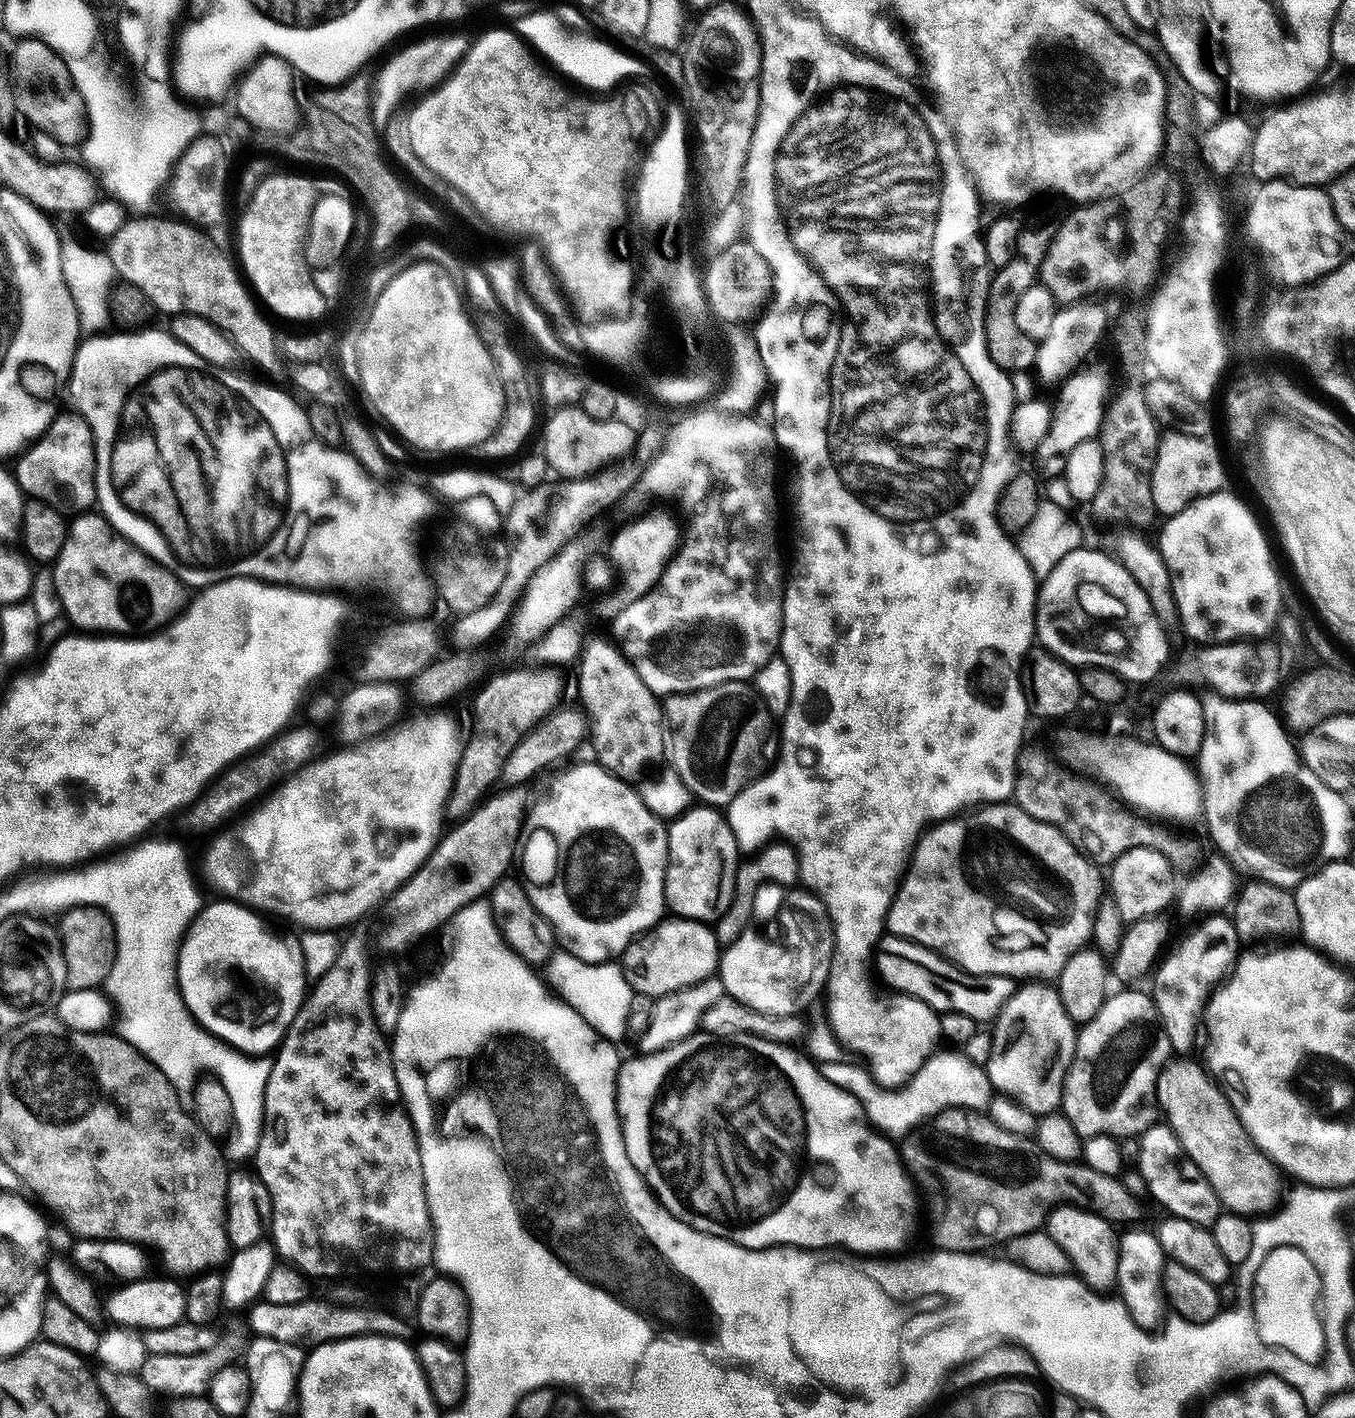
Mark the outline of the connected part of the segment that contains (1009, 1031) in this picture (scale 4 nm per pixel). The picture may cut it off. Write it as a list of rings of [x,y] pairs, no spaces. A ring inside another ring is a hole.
[[[1044,982],[1021,983],[991,1028],[992,1053],[986,1069],[993,1089],[1011,1096],[1037,1118],[1057,1111],[1064,1099],[1064,1079],[1076,1053],[1078,1028],[1066,1014],[1055,987]]]

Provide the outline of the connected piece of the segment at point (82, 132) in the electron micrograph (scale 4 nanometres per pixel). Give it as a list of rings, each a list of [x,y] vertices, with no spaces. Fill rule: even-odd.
[[[20,38],[15,43],[10,83],[14,89],[15,111],[24,115],[35,129],[49,132],[69,146],[79,145],[88,134],[88,109],[84,106],[82,94],[76,89],[68,61],[45,40]]]

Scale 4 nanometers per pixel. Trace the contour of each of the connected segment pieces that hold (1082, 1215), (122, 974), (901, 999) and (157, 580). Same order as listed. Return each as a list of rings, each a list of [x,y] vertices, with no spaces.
[[[1057,1206],[1046,1217],[1046,1231],[1070,1258],[1075,1275],[1090,1288],[1111,1289],[1116,1283],[1118,1232],[1108,1221],[1071,1206]]]
[[[147,839],[134,852],[121,855],[122,864],[116,858],[116,868],[103,868],[100,863],[100,872],[89,872],[83,867],[84,876],[77,876],[76,880],[64,879],[64,884],[76,884],[76,888],[84,888],[80,892],[80,900],[88,896],[88,900],[96,900],[96,908],[107,914],[112,920],[116,932],[116,957],[112,972],[104,983],[105,990],[121,1005],[121,1010],[128,1016],[134,1016],[132,1022],[123,1024],[121,1031],[152,1064],[158,1066],[169,1082],[178,1090],[191,1089],[204,1070],[218,1072],[219,1085],[229,1096],[232,1108],[232,1135],[223,1143],[222,1151],[229,1163],[251,1161],[263,1136],[266,1122],[264,1115],[265,1086],[273,1063],[266,1058],[259,1058],[237,1051],[233,1046],[225,1044],[212,1033],[205,1031],[185,1005],[180,995],[176,968],[179,962],[180,948],[183,939],[193,920],[200,915],[202,899],[196,889],[196,880],[188,869],[188,856],[180,844],[172,840]]]
[[[840,964],[828,980],[826,995],[828,1021],[833,1034],[850,1051],[861,1055],[863,1063],[878,1084],[898,1088],[932,1057],[941,1043],[940,1016],[921,1000],[899,994],[889,1000],[870,998],[868,980],[860,976],[856,964]]]
[[[89,510],[77,515],[69,523],[66,542],[51,565],[52,584],[64,607],[63,615],[73,625],[76,623],[80,627],[77,629],[88,634],[151,634],[175,620],[186,604],[184,588],[180,585],[179,578],[164,567],[168,566],[146,555],[125,536],[117,535],[104,515]]]

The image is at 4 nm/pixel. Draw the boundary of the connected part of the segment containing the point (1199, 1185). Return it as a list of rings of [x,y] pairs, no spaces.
[[[1157,1122],[1145,1132],[1141,1132],[1138,1143],[1140,1143],[1138,1171],[1146,1182],[1148,1196],[1156,1199],[1165,1208],[1165,1213],[1205,1226],[1211,1226],[1222,1215],[1221,1202],[1214,1194],[1210,1182],[1202,1174],[1202,1170],[1198,1170],[1195,1162],[1184,1153],[1184,1147],[1180,1145],[1167,1123]]]

